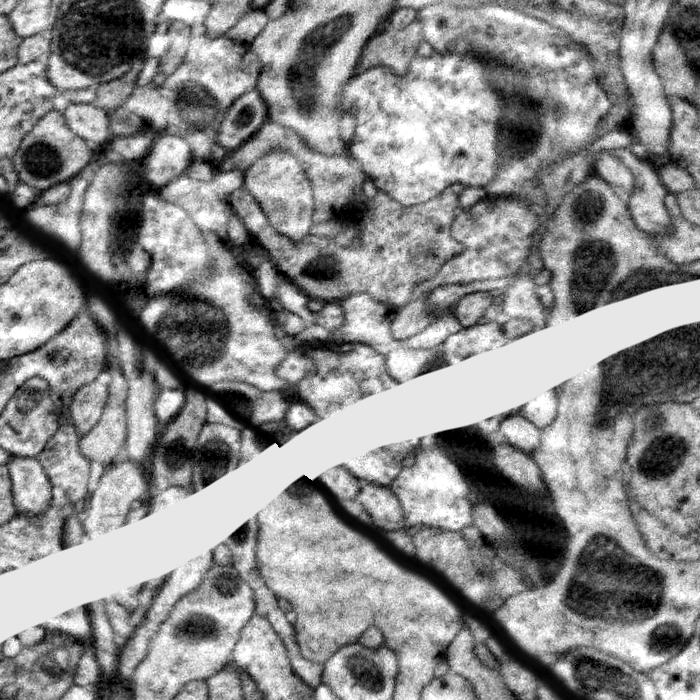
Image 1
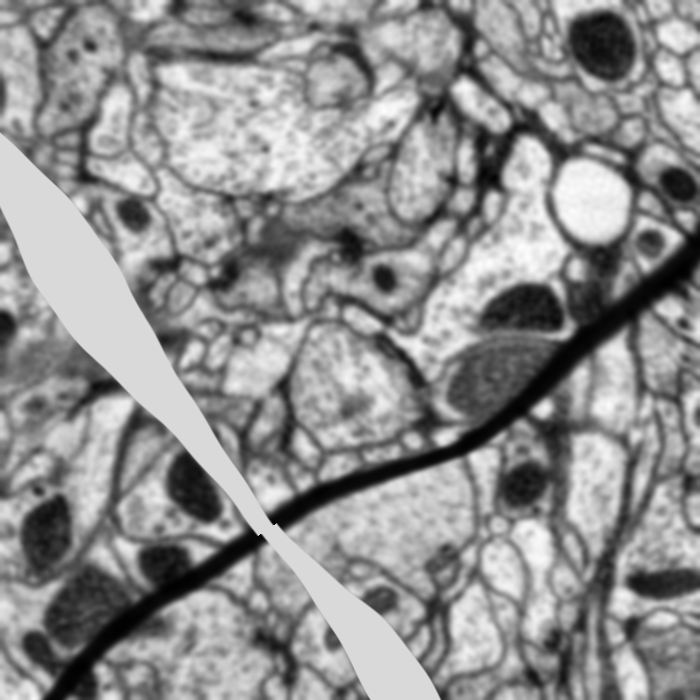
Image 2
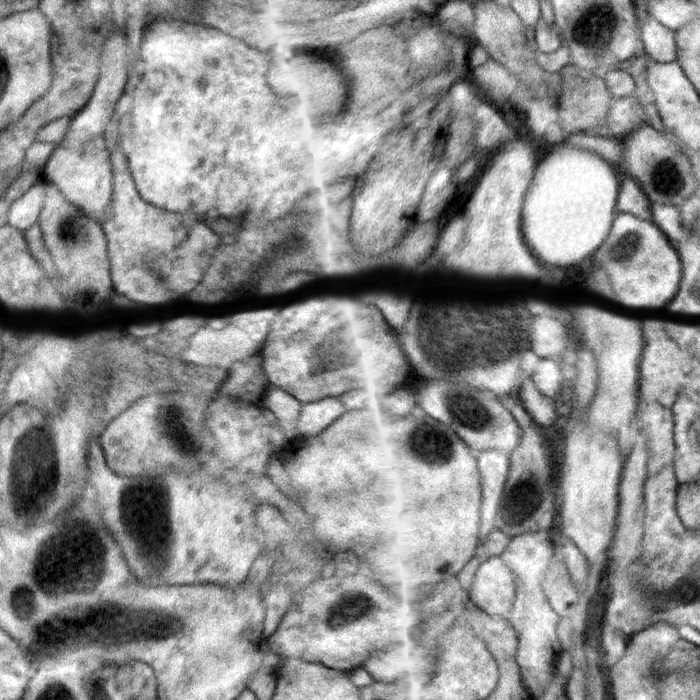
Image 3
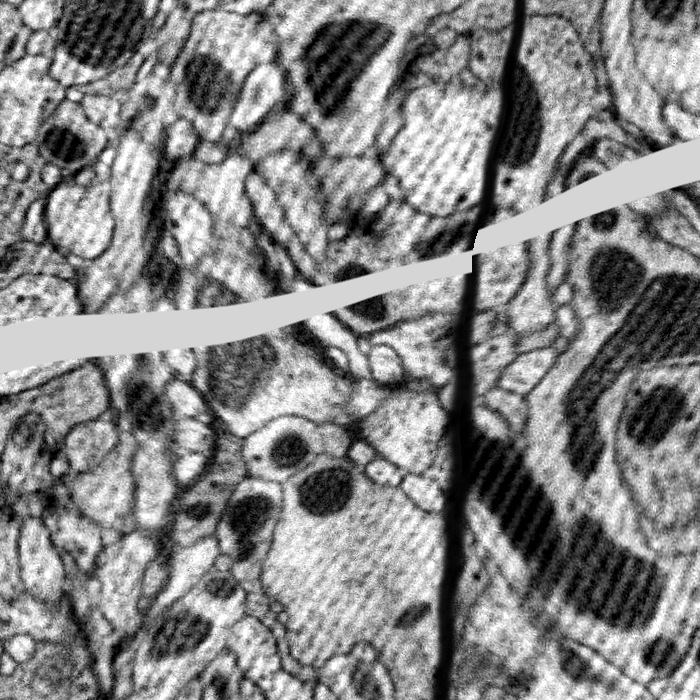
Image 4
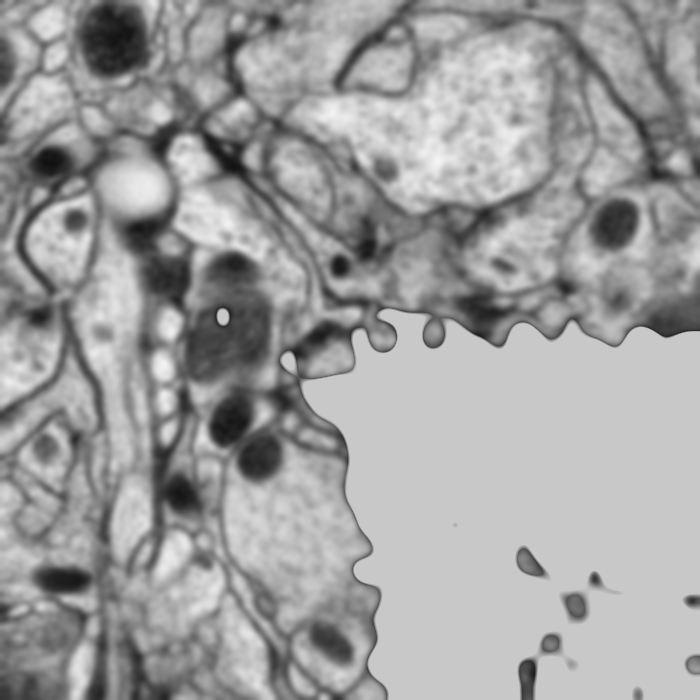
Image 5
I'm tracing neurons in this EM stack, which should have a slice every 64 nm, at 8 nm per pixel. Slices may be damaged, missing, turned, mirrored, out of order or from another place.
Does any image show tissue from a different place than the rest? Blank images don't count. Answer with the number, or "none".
none

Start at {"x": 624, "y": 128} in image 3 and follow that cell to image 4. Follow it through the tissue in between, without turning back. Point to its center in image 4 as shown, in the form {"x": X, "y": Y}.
{"x": 102, "y": 111}

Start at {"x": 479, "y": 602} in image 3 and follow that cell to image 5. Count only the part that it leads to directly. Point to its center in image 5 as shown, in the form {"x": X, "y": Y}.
{"x": 199, "y": 594}

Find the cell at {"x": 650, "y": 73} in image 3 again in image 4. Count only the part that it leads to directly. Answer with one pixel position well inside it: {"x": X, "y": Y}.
{"x": 26, "y": 93}

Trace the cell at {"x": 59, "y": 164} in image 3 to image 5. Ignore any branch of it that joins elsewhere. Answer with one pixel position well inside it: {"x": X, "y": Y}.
{"x": 607, "y": 172}

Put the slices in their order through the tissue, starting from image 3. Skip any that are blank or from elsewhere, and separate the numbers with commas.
3, 2, 5, 1, 4

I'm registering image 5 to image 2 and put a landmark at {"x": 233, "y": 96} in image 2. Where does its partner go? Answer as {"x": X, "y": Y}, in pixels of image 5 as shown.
{"x": 489, "y": 67}

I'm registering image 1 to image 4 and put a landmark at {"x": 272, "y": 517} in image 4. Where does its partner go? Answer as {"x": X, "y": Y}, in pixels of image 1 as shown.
{"x": 233, "y": 460}

